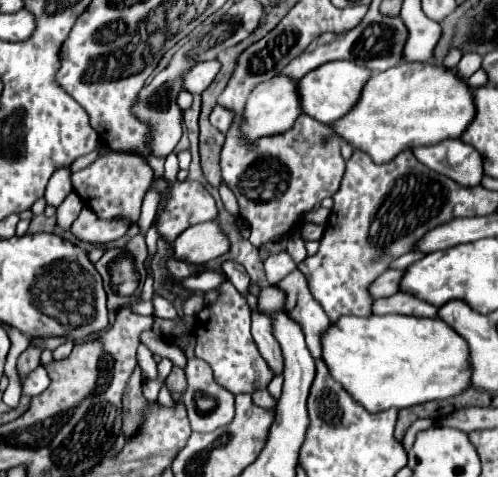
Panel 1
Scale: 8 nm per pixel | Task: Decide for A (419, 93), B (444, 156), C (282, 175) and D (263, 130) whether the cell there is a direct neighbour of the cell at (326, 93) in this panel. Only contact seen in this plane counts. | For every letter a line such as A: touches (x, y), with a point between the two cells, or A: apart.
A: touches (356, 103)
B: apart
C: touches (314, 119)
D: touches (299, 96)

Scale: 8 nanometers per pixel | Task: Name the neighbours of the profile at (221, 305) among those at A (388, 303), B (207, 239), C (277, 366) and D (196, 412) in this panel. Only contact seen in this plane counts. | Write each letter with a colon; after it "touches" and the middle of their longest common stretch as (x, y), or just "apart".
A: apart
B: apart
C: touches (257, 346)
D: touches (213, 375)

